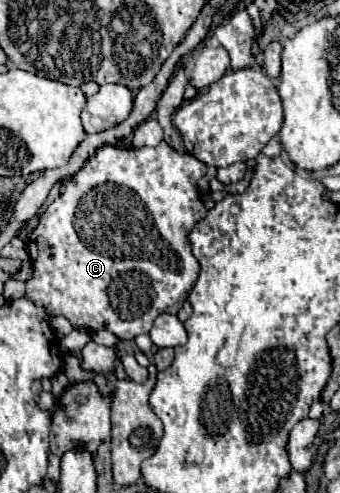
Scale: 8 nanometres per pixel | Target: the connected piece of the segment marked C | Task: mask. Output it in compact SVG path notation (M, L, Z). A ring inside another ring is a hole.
M160 142L158 146L152 146L152 148L128 148L128 150L126 148L120 150L114 146L98 148L96 154L92 158L88 158L88 162L70 180L64 182L64 188L62 188L64 192L44 210L36 230L28 238L28 252L30 252L34 274L26 282L26 294L38 306L46 306L46 310L52 316L68 318L68 322L74 328L84 328L88 332L104 328L104 330L110 330L120 340L134 340L134 336L138 336L138 334L148 334L152 328L152 322L158 314L164 314L164 312L178 314L178 310L186 302L186 298L188 298L188 294L198 278L198 272L200 272L200 264L192 254L192 244L190 244L188 236L190 236L190 230L196 226L196 222L206 216L206 208L202 204L200 190L196 186L198 178L202 178L204 172L206 172L204 162L200 162L192 154L176 152L166 142Z

